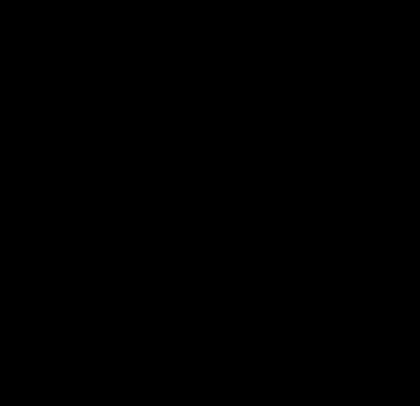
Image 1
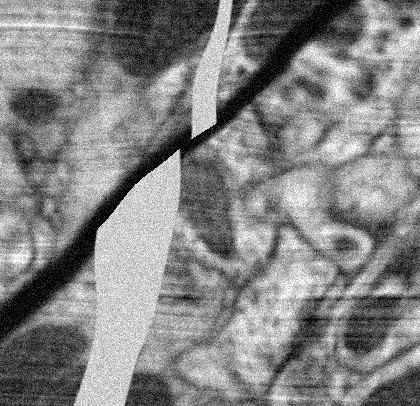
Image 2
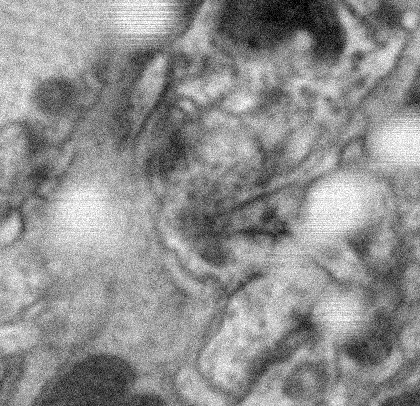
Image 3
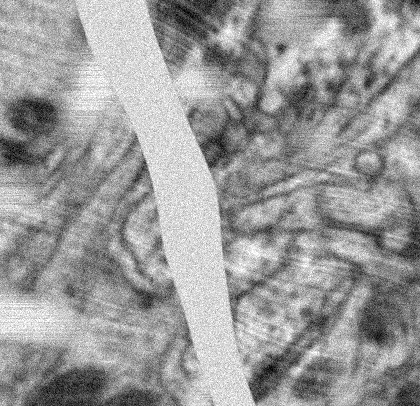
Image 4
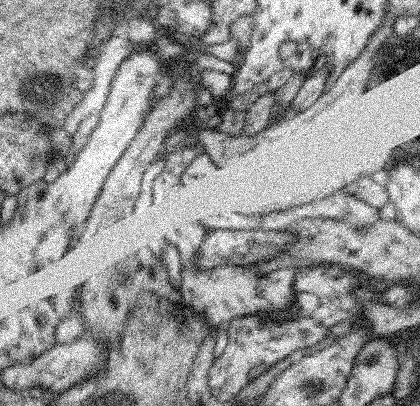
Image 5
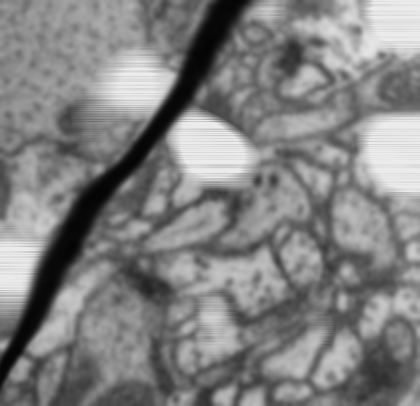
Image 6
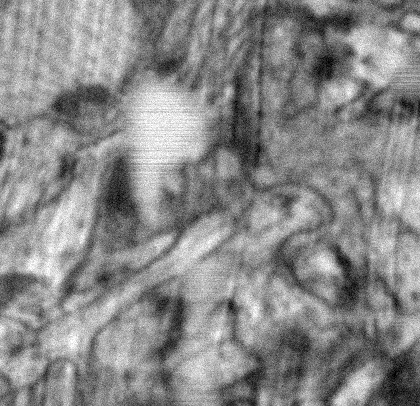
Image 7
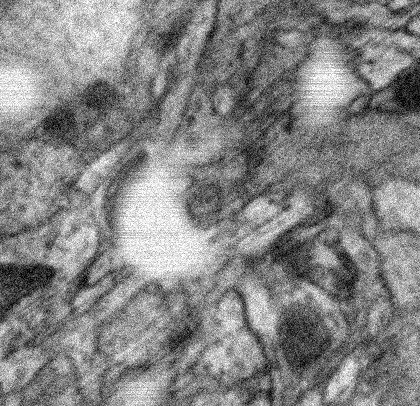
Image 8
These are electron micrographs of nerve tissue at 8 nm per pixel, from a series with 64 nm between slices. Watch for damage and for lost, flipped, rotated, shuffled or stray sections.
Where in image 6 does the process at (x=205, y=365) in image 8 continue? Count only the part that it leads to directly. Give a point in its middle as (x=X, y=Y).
(x=302, y=260)

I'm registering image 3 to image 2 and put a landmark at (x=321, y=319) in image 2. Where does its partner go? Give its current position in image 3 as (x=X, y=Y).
(x=315, y=325)

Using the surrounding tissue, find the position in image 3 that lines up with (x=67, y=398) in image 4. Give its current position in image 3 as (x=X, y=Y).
(x=97, y=381)

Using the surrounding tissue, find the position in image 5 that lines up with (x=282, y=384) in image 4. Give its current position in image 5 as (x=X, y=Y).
(x=277, y=385)

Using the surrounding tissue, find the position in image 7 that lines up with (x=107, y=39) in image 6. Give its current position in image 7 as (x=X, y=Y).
(x=99, y=39)

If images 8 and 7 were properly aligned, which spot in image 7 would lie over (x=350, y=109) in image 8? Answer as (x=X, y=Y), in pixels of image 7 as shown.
(x=352, y=110)

